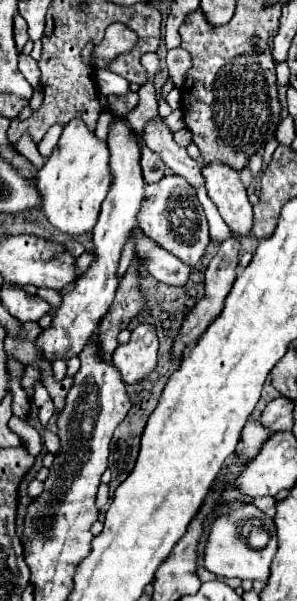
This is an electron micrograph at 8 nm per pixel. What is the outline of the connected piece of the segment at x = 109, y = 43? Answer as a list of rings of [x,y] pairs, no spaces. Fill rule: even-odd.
[[[119,22],[111,24],[107,28],[101,44],[97,44],[93,48],[93,66],[97,70],[101,70],[101,68],[105,70],[113,58],[131,50],[135,44],[137,44],[137,34],[133,30],[129,30],[127,26],[119,24]]]

